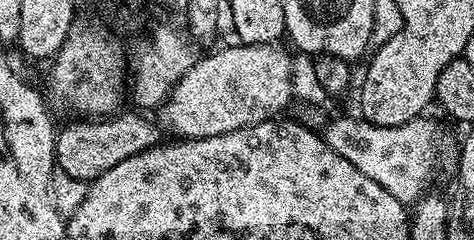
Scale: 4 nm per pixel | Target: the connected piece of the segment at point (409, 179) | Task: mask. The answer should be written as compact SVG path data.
M344 115L341 119L332 119L322 130L324 144L346 157L358 173L366 173L370 181L378 181L390 197L399 203L412 205L429 190L428 178L436 167L436 158L440 155L440 131L429 117L406 121L406 125L397 127L378 127L365 119Z

